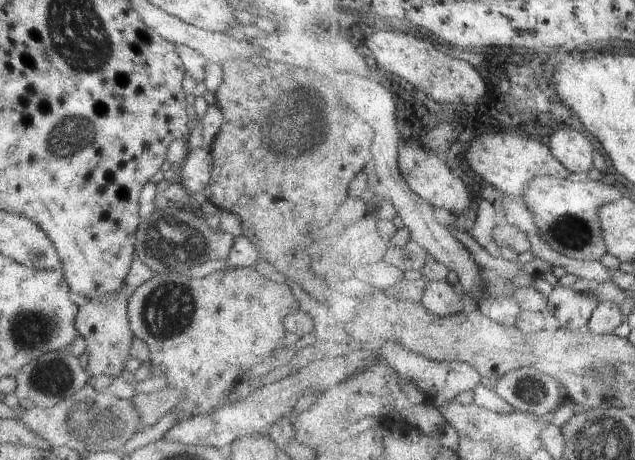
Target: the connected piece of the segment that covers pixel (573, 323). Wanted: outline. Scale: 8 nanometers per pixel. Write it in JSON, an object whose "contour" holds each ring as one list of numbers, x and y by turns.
{"contour":[[561,284,554,287,549,296,550,310,562,326,570,330,589,326,599,303,599,300,586,296,584,292,574,291,570,286]]}

